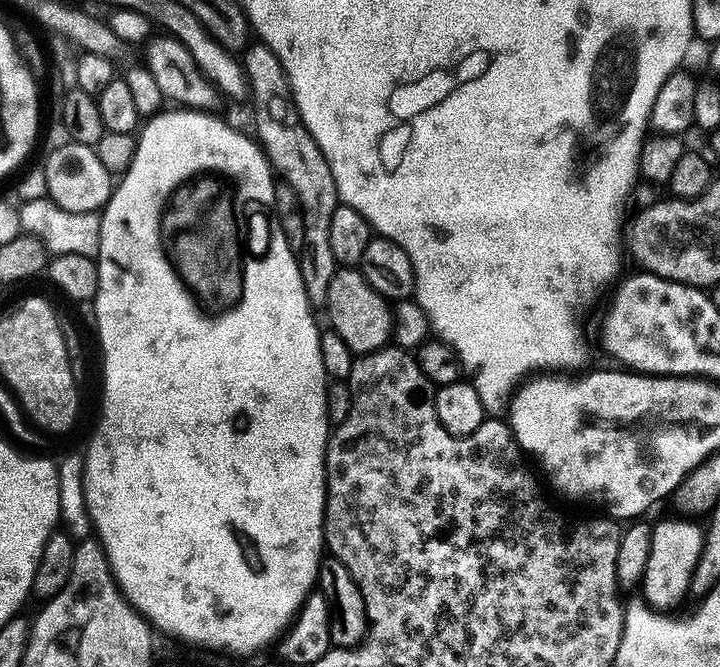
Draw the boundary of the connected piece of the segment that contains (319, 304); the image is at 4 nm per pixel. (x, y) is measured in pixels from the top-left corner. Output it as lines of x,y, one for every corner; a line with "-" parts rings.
259,42
249,43
242,53
242,65
243,72
247,77
247,91
250,93
252,108
256,111
255,139
264,149
264,155
268,157
268,162
278,173
279,179
288,184
296,196
299,215
304,215
303,247
298,252
302,286
306,290
309,304
313,309
320,310
324,308
326,302
326,290
330,290
330,278
334,278
338,267
334,258
334,250
330,250
330,234
328,233
330,218
338,203
334,174
330,174
330,166
326,162
322,150
318,150
318,142
314,142
310,130
306,130
306,126
302,122
300,111
297,110
296,104
292,100
292,87
288,85
288,76
282,70
282,62
278,62
274,50
270,50

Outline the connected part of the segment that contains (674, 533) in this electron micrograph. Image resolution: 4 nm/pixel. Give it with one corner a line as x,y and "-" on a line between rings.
688,518
675,519
660,520
651,525
652,537
642,579
642,599
655,610
669,610
689,593
689,580
704,541
701,525
696,525
699,523

